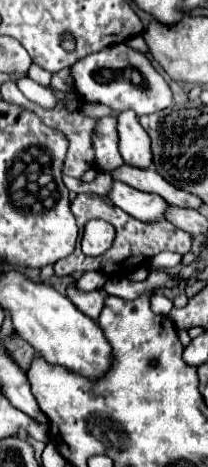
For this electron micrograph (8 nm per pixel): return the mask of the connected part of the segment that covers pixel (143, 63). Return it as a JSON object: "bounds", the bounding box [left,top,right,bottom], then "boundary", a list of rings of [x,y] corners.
{"bounds":[71,43,173,115],"boundary":[[[123,43],[105,47],[97,53],[83,57],[71,67],[71,75],[75,79],[75,87],[81,93],[81,97],[85,97],[87,101],[105,103],[117,113],[131,109],[137,115],[147,115],[167,109],[173,103],[173,93],[167,81],[157,73],[151,61],[143,53],[133,51]]]}

